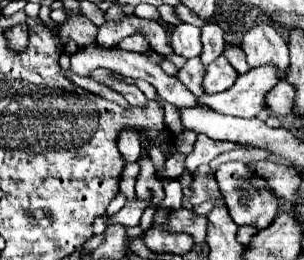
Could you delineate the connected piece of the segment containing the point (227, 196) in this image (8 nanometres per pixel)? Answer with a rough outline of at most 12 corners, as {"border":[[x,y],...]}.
{"border":[[224,163],[216,181],[236,225],[268,227],[278,199],[244,163]]}

